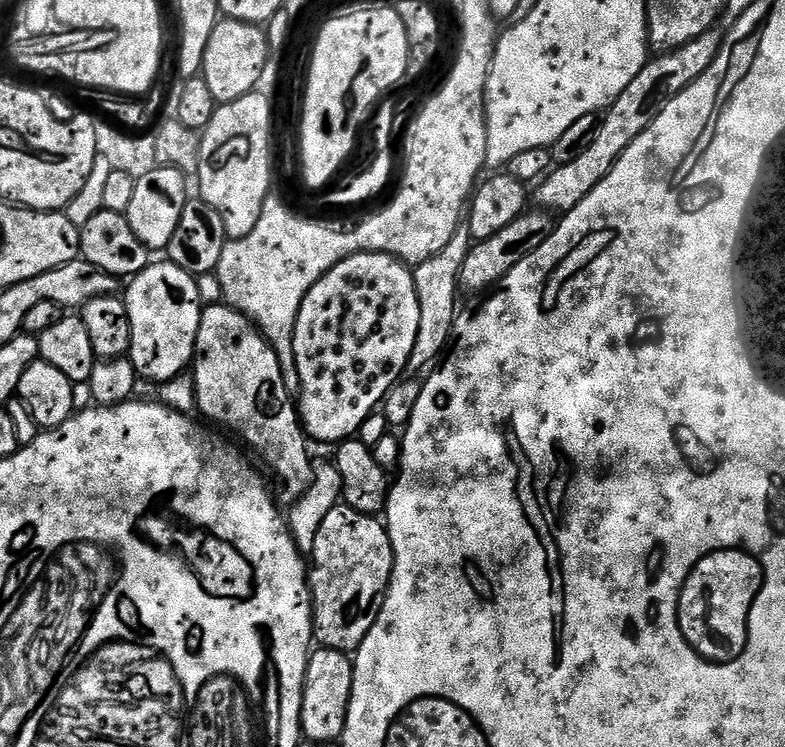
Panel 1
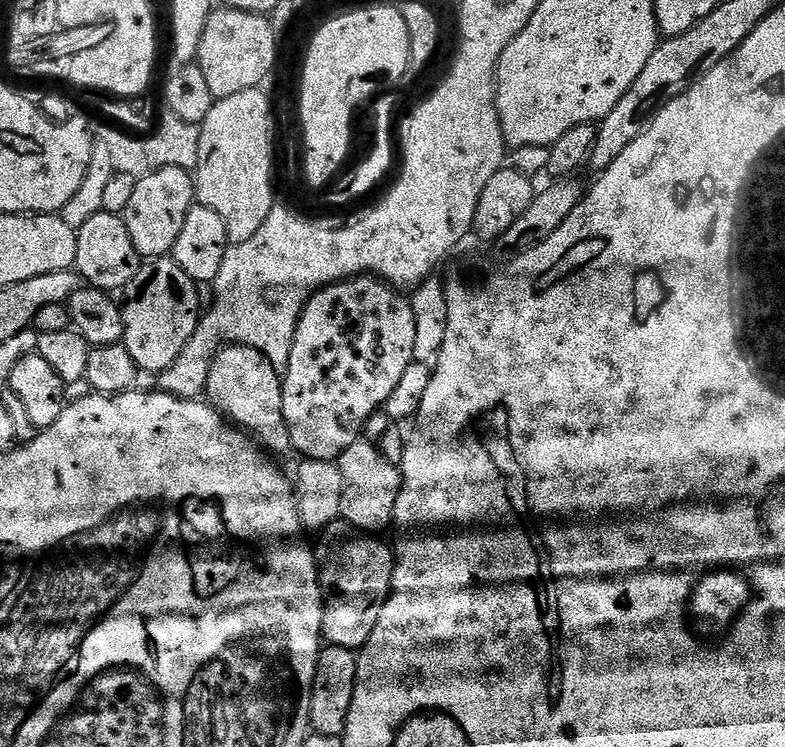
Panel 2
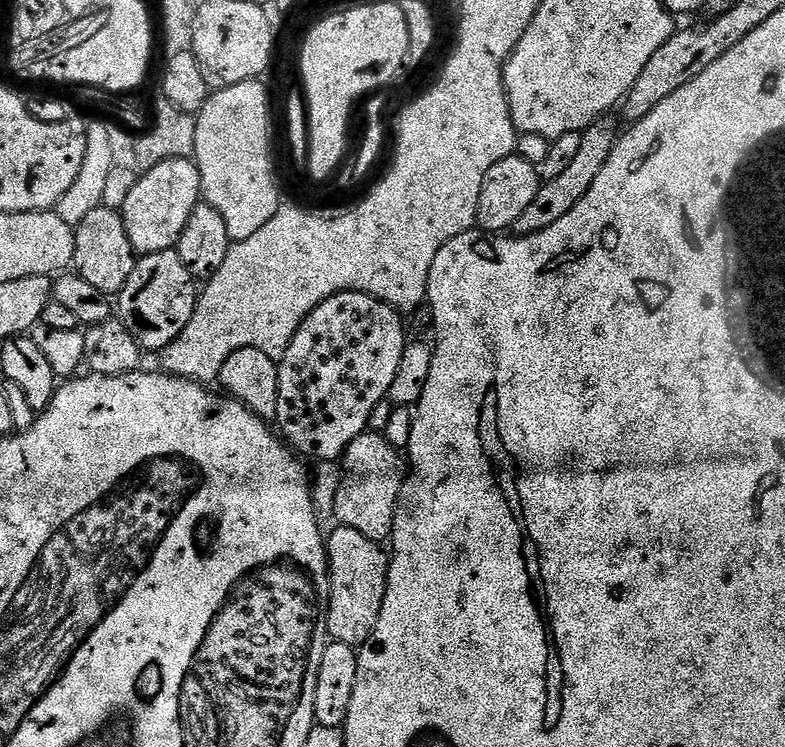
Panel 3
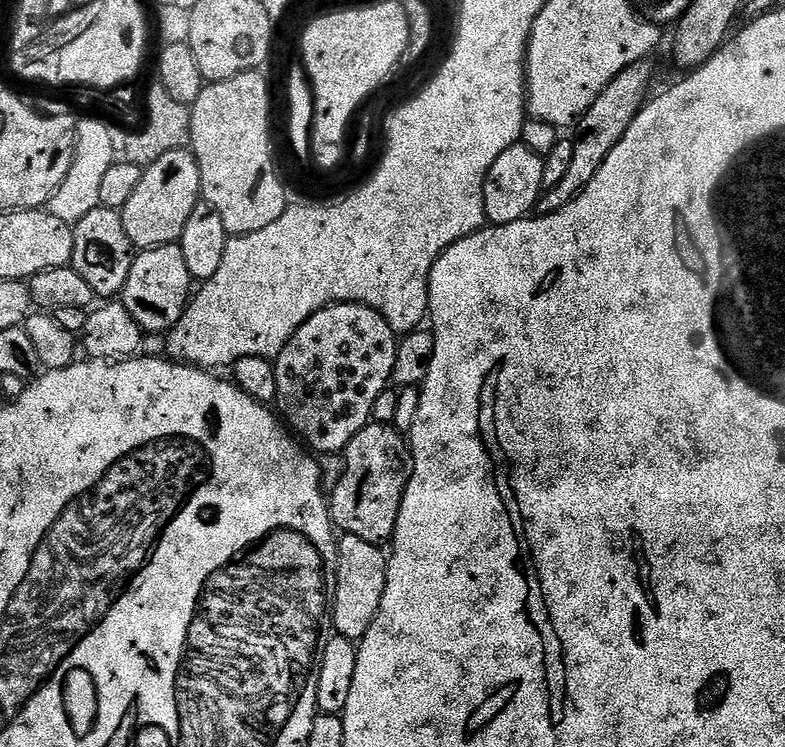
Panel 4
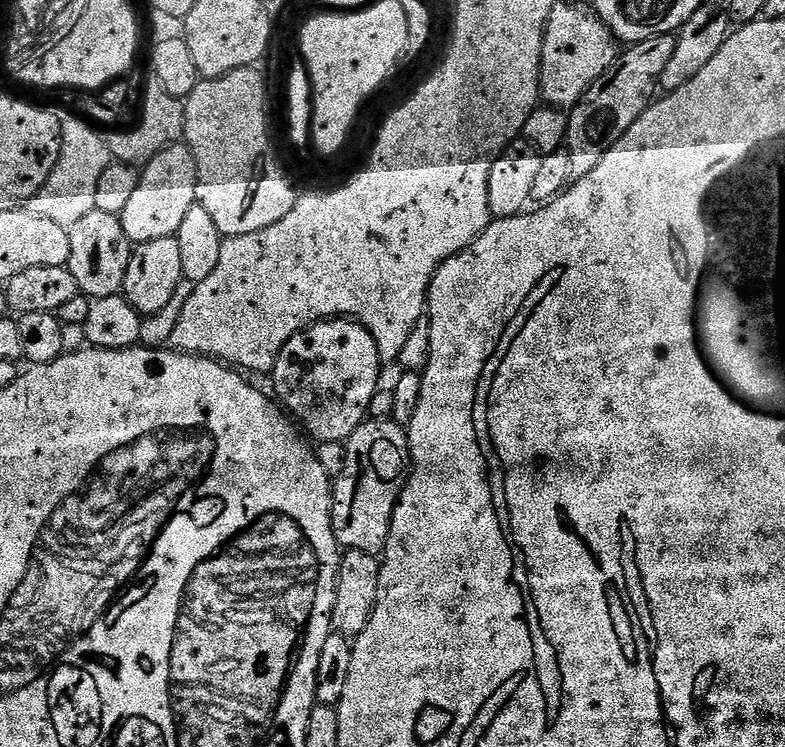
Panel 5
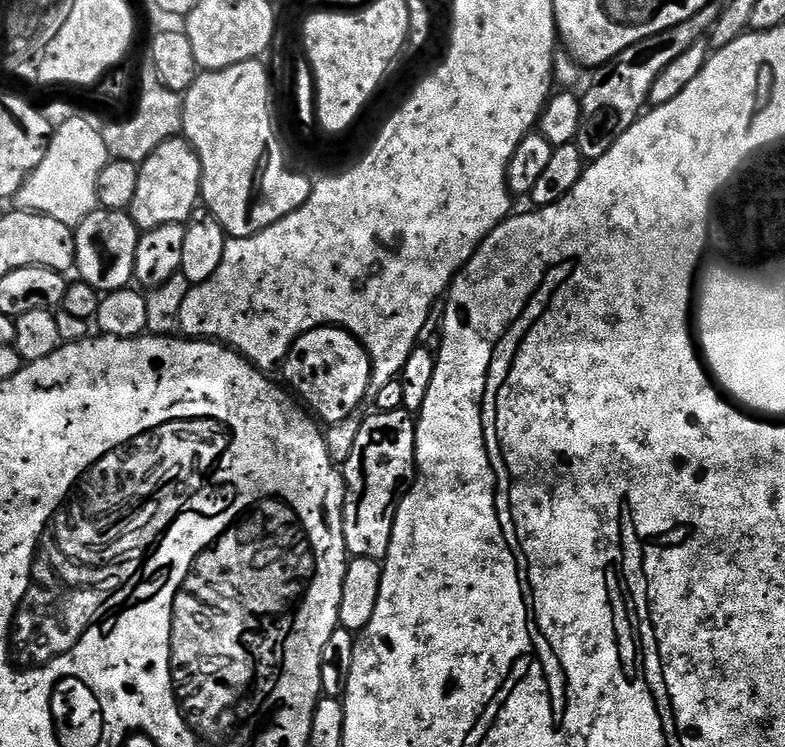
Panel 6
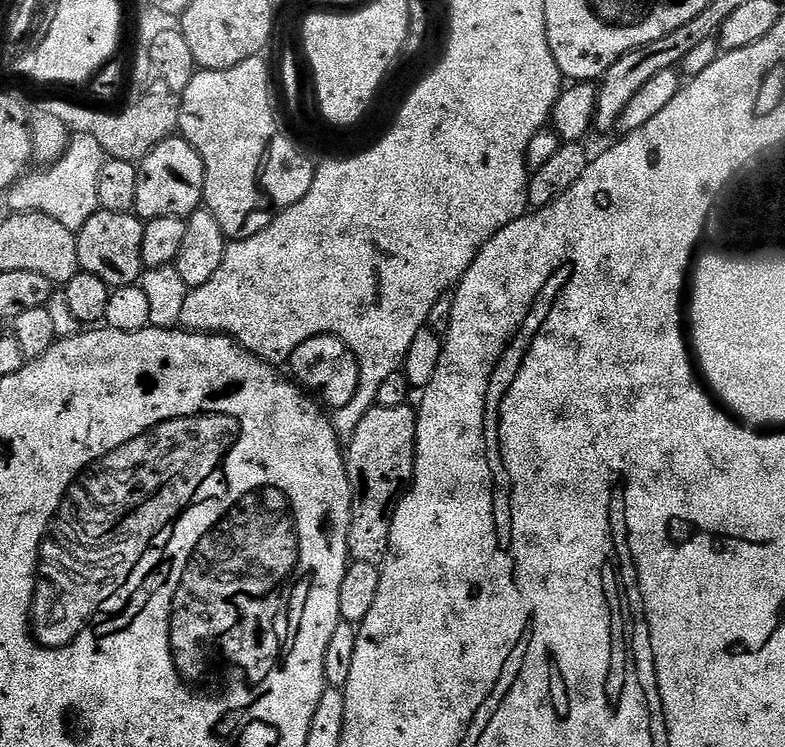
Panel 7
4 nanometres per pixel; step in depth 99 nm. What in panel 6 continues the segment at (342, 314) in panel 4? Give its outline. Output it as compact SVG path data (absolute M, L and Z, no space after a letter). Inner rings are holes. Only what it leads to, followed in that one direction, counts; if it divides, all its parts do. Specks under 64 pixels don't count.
M315 328L299 336L292 349L289 350L288 356L284 359L283 372L285 380L283 380L283 383L297 397L299 397L298 395L301 396L299 399L302 401L303 407L317 421L328 426L357 415L361 411L359 409L360 403L367 396L369 399L370 389L372 388L372 359L368 356L368 351L360 345L360 339L357 336L350 335L345 328Z

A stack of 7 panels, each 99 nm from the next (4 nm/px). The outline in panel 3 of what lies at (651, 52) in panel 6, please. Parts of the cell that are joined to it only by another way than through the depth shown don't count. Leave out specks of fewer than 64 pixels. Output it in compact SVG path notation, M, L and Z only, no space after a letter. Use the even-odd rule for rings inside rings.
M601 118L595 124L591 124L582 134L582 147L566 171L558 178L541 183L538 198L534 198L534 202L530 202L530 207L522 213L522 218L518 218L515 226L517 233L532 236L535 232L546 230L546 226L554 226L558 218L570 214L570 210L574 210L574 206L582 202L582 194L590 190L590 185L594 178L598 178L602 166L606 166L606 158L610 158L610 150L614 150L618 139L618 132L615 132L608 122L607 119Z

